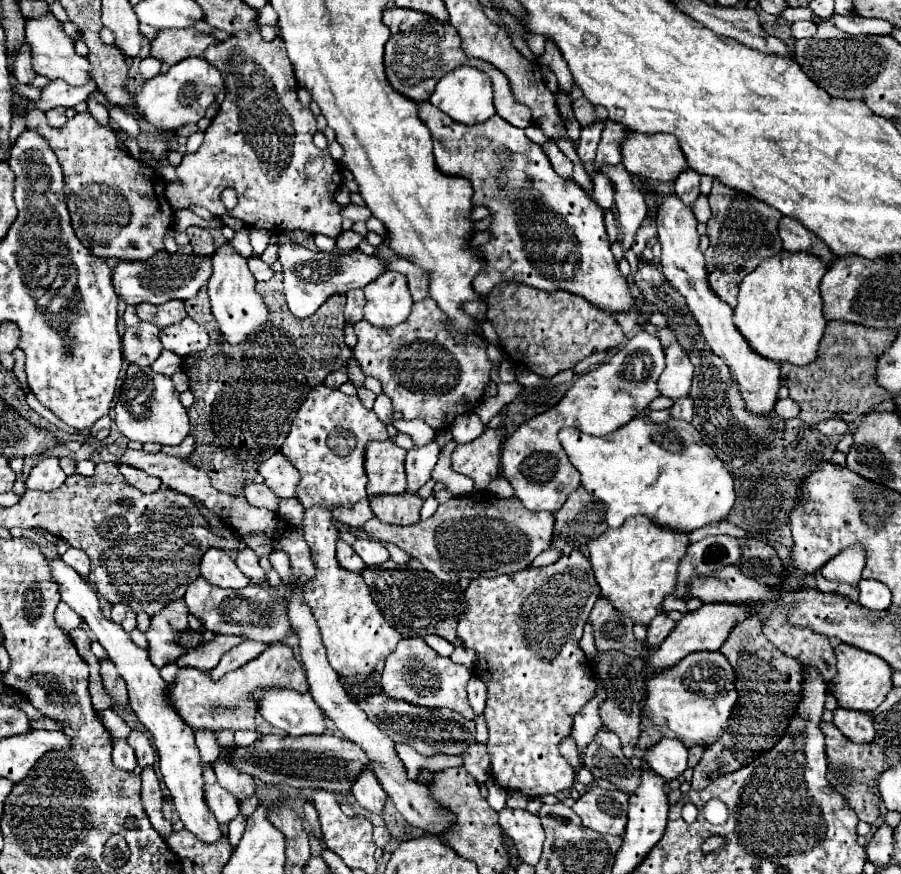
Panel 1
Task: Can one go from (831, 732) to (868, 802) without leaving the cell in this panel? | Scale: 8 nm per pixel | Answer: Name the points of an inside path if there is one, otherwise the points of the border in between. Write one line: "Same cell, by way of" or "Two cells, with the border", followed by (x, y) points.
Same cell, by way of (839, 738), (859, 787), (868, 801)

